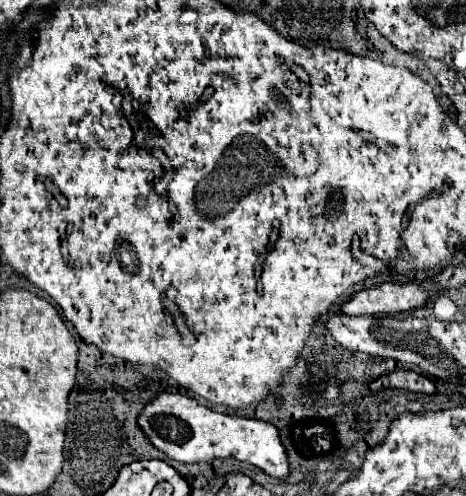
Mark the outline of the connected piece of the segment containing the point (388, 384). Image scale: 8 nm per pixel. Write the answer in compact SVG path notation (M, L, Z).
M395 370L389 374L383 374L375 382L371 382L371 392L379 392L381 388L401 388L409 392L423 392L423 394L435 394L435 384L413 370Z

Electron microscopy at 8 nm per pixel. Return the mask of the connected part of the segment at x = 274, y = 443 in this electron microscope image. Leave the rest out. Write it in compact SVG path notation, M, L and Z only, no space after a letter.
M163 392L151 404L145 406L143 414L139 416L139 426L143 428L151 444L173 460L201 464L219 458L235 458L239 462L247 462L261 468L273 478L283 480L289 476L285 446L279 438L279 430L269 422L219 414L199 404L195 398Z

